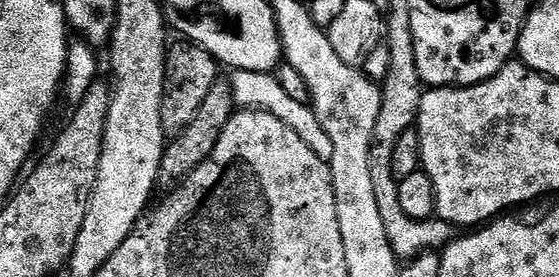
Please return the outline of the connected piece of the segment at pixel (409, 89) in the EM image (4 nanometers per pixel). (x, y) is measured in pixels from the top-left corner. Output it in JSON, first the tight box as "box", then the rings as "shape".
{"box":[371,16,454,259],"shape":[[[408,16],[388,18],[387,44],[390,51],[390,71],[386,75],[381,90],[381,106],[379,107],[379,119],[375,119],[375,135],[371,139],[371,183],[375,187],[375,203],[379,203],[379,215],[383,217],[383,227],[387,233],[387,239],[393,248],[393,254],[399,259],[412,259],[421,253],[432,253],[444,250],[450,241],[454,240],[454,226],[448,225],[440,219],[416,221],[407,215],[403,215],[403,209],[399,207],[399,195],[397,194],[397,181],[391,171],[391,155],[395,151],[395,143],[399,143],[399,135],[414,128],[417,123],[417,112],[423,86],[421,76],[417,71],[415,53],[413,51],[413,36],[409,30]]]}

